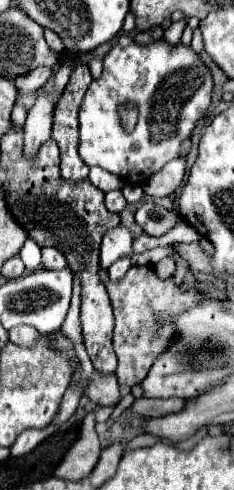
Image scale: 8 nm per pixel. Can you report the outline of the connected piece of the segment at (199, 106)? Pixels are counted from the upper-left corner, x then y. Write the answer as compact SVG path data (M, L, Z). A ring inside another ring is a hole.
M122 34L118 44L106 54L104 70L98 80L94 80L82 100L80 108L80 156L88 166L100 166L128 184L146 184L146 180L156 174L164 164L178 158L180 144L186 140L196 122L206 114L212 100L212 76L202 64L200 56L188 46L170 46L164 40L152 42L148 46L136 44L128 34ZM132 106L138 110L138 122L132 132L126 132L120 108Z

